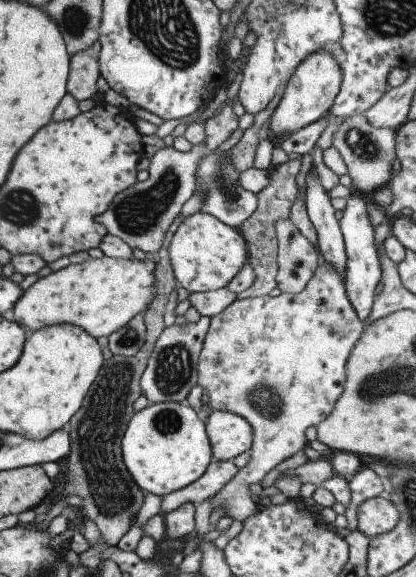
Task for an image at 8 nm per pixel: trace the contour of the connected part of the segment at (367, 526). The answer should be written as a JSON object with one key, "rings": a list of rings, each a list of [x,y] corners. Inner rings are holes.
{"rings":[[[382,497],[366,499],[356,509],[357,530],[367,538],[394,529],[396,523],[398,523],[396,507]]]}

